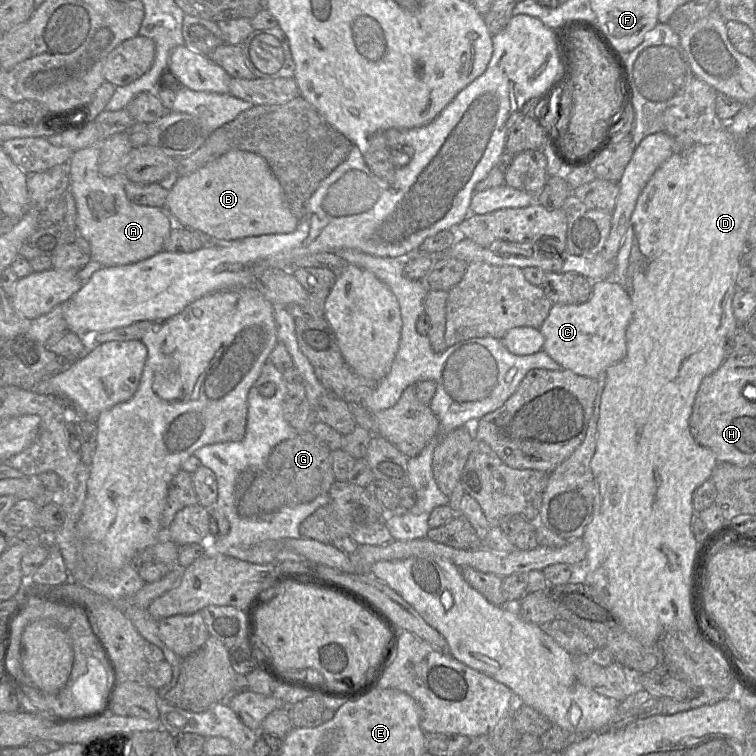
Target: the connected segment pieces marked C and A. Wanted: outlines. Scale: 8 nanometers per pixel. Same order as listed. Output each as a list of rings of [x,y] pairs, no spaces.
[[[612,279],[592,281],[593,295],[583,304],[553,304],[539,330],[544,337],[543,350],[563,369],[597,379],[606,370],[621,361],[627,352],[626,331],[632,319],[633,306],[625,289]]]
[[[99,145],[74,151],[68,163],[70,190],[77,209],[76,228],[90,245],[90,259],[102,266],[139,262],[164,250],[163,245],[176,225],[163,208],[138,205],[130,201],[121,176],[104,177],[99,173]]]

